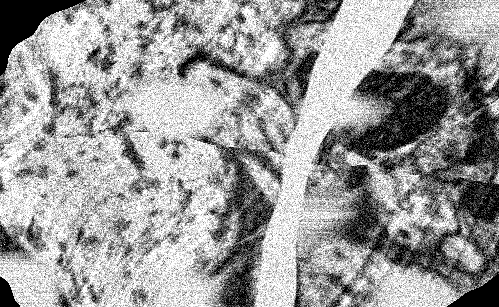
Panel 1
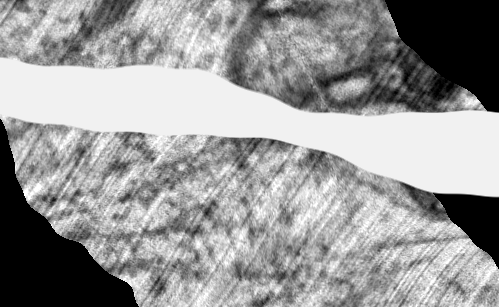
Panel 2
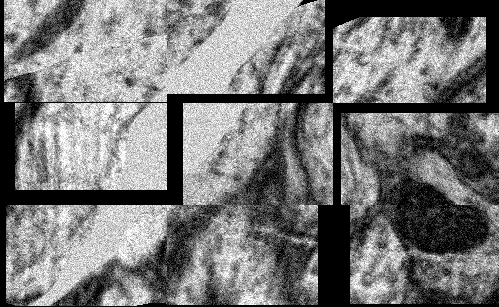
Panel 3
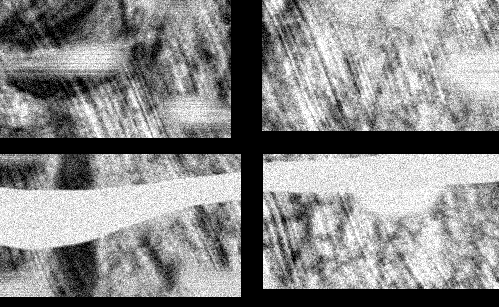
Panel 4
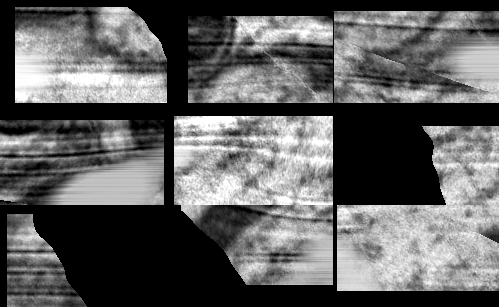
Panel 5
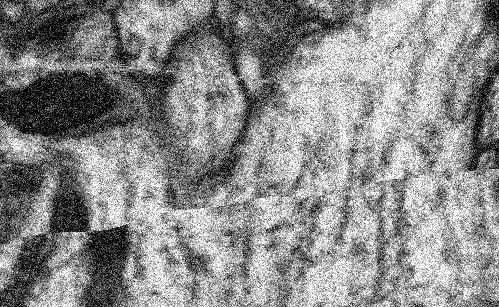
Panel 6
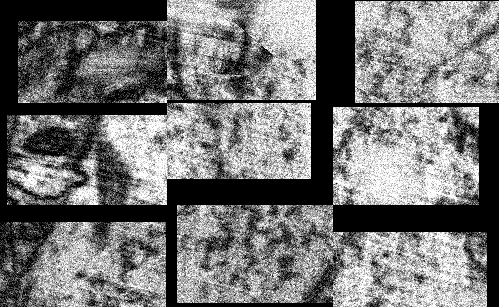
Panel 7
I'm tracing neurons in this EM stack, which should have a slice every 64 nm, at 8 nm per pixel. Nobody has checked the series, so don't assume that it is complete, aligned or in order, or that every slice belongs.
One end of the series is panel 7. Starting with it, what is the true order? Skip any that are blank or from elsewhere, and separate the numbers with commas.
7, 2, 4, 6, 5, 1, 3

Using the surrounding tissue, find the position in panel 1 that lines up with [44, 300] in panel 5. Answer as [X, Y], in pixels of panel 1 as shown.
[340, 300]

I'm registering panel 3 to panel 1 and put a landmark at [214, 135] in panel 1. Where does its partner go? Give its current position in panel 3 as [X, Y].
[309, 168]

